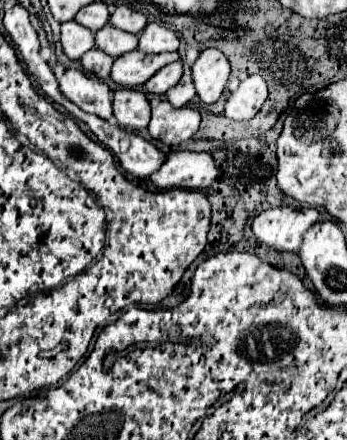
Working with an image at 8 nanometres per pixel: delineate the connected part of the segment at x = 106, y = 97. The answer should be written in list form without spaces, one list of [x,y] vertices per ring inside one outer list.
[[[66,70],[60,78],[60,92],[88,114],[96,114],[104,120],[112,118],[110,88],[94,76],[86,76],[80,70]]]

